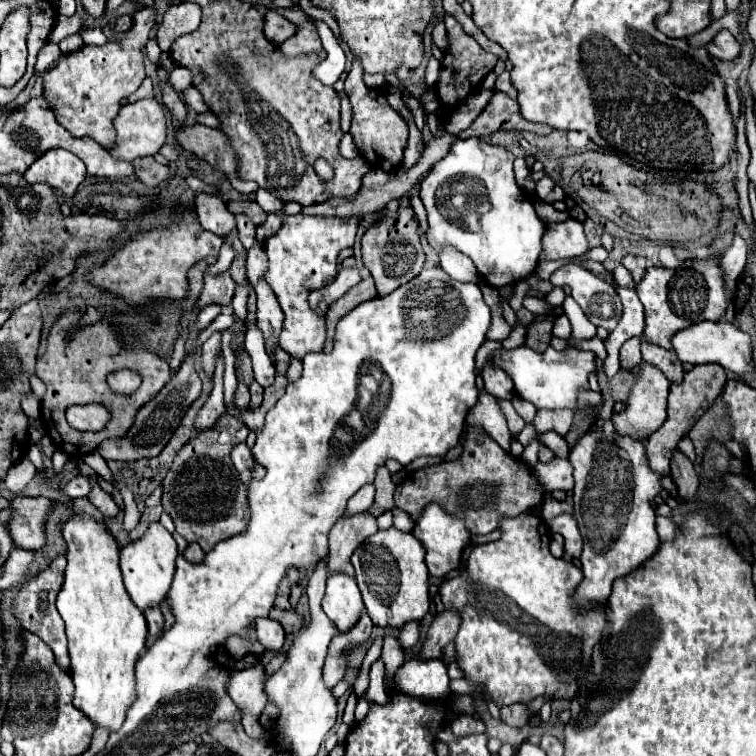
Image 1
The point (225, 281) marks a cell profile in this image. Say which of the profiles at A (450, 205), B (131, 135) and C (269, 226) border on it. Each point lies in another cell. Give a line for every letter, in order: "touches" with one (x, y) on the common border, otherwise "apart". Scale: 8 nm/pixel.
A: apart
B: apart
C: apart

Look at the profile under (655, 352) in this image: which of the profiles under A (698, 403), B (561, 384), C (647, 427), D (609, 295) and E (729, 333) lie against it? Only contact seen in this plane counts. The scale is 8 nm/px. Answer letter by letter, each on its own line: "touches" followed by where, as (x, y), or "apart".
A: touches (679, 382)
B: apart
C: touches (658, 370)
D: apart
E: touches (677, 356)

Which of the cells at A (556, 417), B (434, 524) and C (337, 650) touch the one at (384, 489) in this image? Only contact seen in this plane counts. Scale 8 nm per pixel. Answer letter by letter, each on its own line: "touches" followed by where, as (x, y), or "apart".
A: apart
B: apart
C: apart

